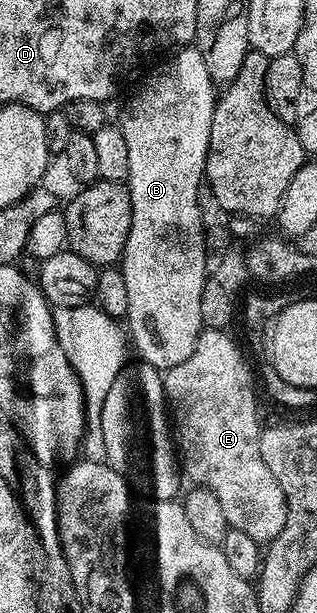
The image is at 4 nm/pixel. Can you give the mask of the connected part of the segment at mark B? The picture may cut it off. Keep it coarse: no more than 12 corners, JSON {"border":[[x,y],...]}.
{"border":[[198,48],[123,112],[121,261],[142,363],[185,362],[209,278]]}

